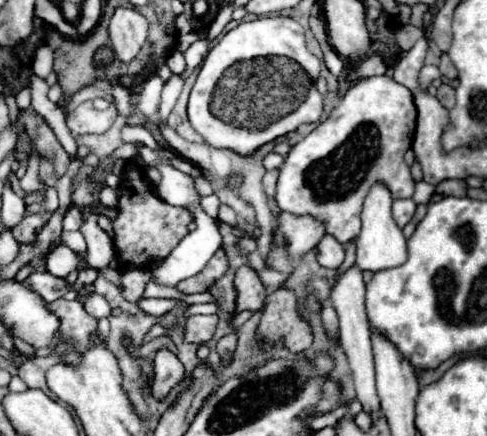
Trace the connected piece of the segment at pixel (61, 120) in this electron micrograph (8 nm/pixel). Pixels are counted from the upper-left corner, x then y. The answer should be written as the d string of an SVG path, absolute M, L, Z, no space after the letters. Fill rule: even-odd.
M33 75L31 89L33 89L33 103L31 103L31 107L47 121L47 125L51 127L51 131L55 133L55 137L63 145L63 149L69 153L69 157L83 159L83 157L77 155L77 141L71 137L71 133L69 133L69 129L65 125L65 113L63 113L63 109L57 103L51 103L47 99L49 85L43 79L39 79L37 75Z

